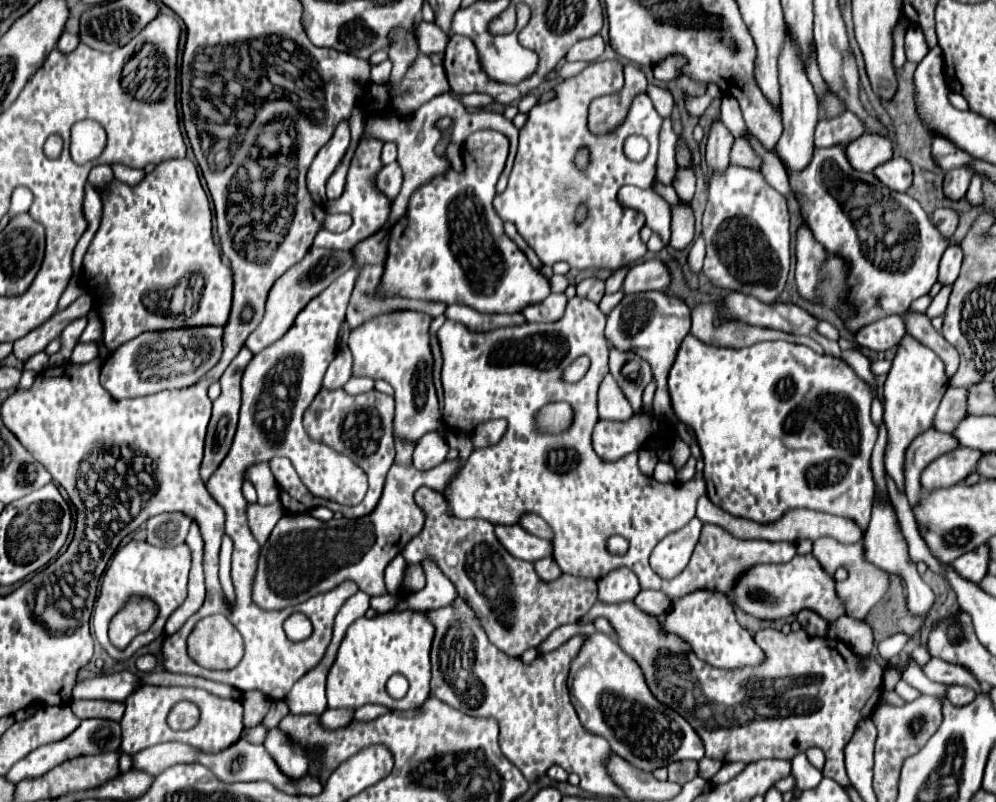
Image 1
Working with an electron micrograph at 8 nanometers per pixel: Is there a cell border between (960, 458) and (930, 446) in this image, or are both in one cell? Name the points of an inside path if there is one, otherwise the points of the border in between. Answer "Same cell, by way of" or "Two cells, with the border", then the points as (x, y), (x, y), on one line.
Two cells, with the border (924, 493), (920, 483), (922, 471), (932, 461), (959, 446)

